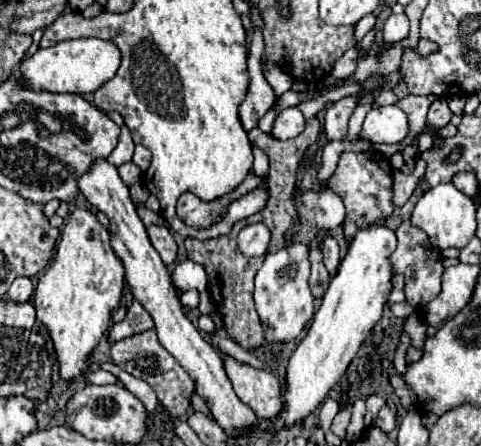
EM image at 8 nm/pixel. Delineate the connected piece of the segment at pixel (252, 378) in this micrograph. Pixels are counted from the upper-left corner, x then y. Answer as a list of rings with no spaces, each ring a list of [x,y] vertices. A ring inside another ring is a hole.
[[[224,355],[224,367],[242,403],[246,403],[260,419],[278,417],[282,411],[282,387],[272,373],[238,363],[228,355]]]

